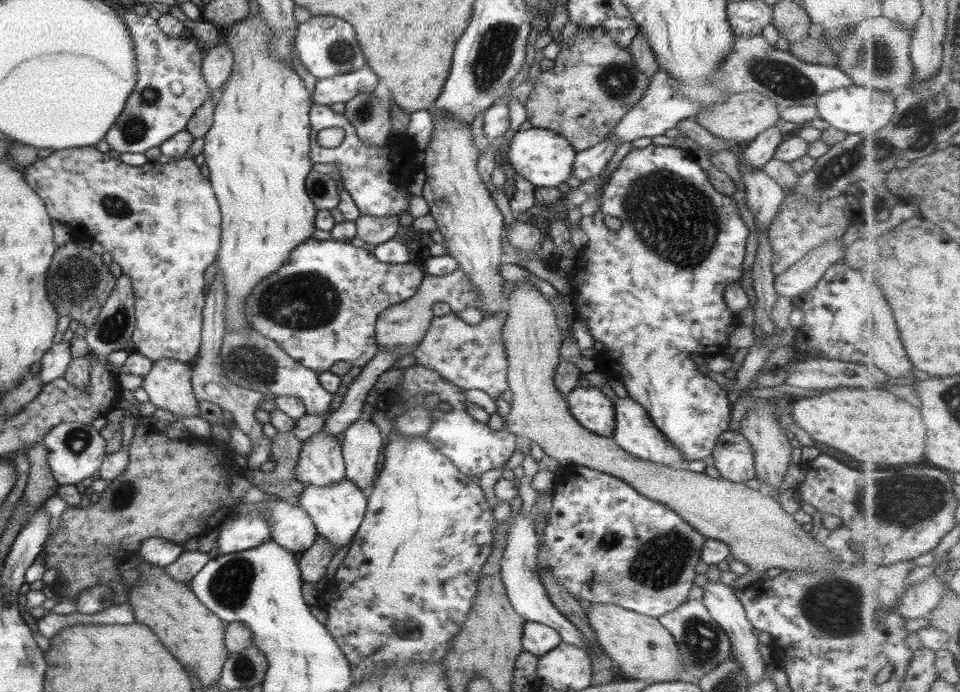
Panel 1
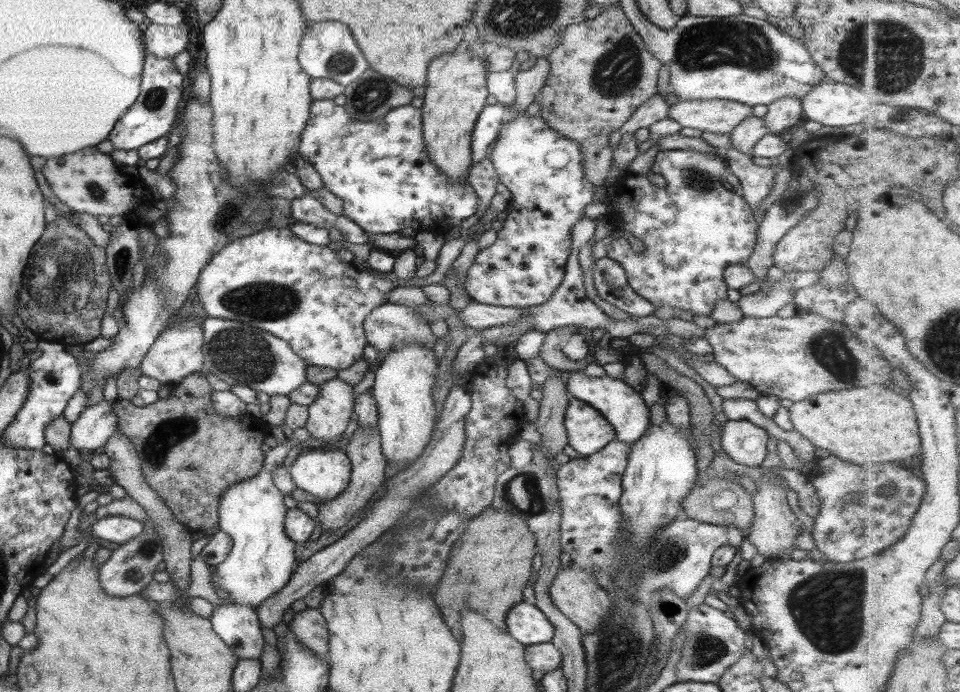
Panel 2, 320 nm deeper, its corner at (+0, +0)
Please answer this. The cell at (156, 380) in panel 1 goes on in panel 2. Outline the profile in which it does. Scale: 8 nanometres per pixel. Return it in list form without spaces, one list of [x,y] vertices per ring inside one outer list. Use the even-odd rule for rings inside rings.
[[[188,315],[181,322],[177,321],[170,327],[162,329],[149,350],[144,354],[143,360],[139,363],[138,367],[141,369],[142,375],[155,378],[158,383],[174,386],[184,376],[197,371],[202,372],[203,341],[200,325],[193,315]]]

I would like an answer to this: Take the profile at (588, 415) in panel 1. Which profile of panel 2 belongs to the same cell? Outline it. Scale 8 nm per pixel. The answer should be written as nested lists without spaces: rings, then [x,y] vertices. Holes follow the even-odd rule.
[[[570,397],[563,417],[568,445],[584,457],[615,439],[613,427],[588,404]]]

